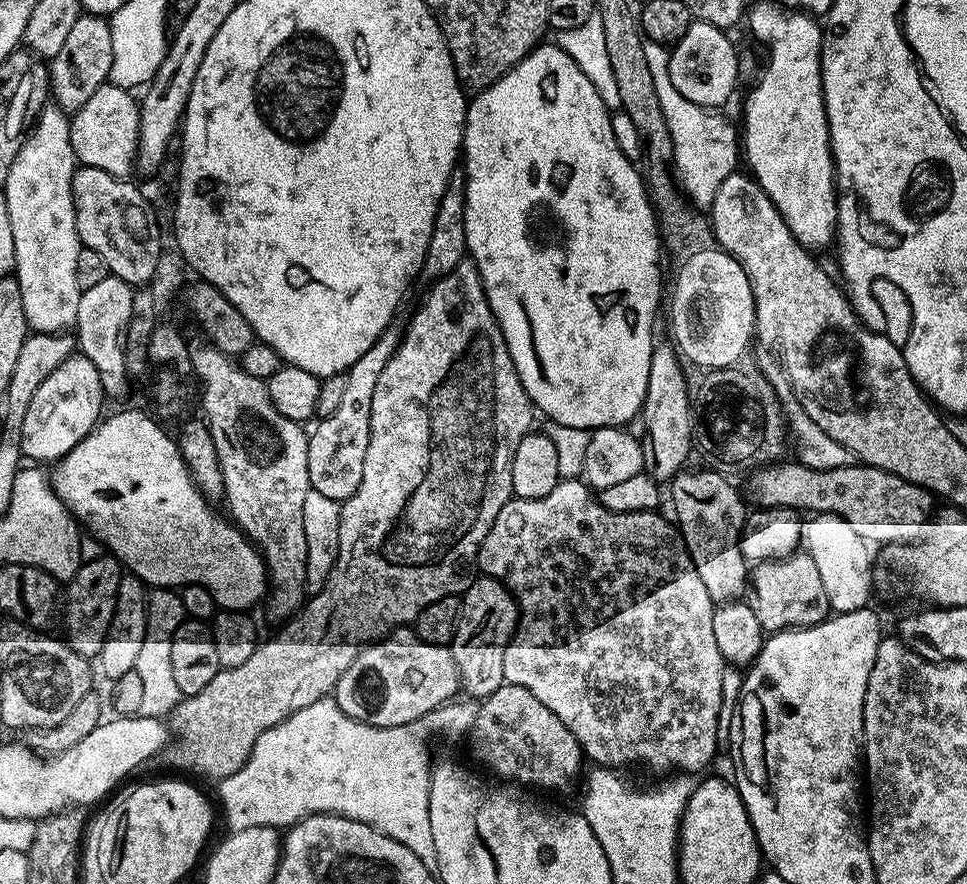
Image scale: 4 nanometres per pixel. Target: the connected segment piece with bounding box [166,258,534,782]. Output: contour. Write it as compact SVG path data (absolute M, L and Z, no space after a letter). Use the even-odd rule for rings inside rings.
M465 258L453 272L441 276L431 287L432 289L425 294L420 309L413 314L408 329L406 327L403 329L402 339L396 348L396 353L390 358L390 362L386 362L386 370L382 370L381 376L378 377L378 386L374 386L374 398L370 402L370 446L366 446L366 466L362 466L362 482L358 482L358 490L354 490L352 497L340 505L338 558L330 570L328 581L301 607L297 615L291 617L281 627L285 628L277 636L272 636L269 640L261 639L256 645L254 654L250 654L250 658L246 658L242 666L221 668L215 678L210 681L210 686L206 686L206 690L202 690L197 696L185 696L181 699L179 706L170 713L172 741L166 755L168 754L174 763L189 764L190 767L197 768L202 775L213 776L213 781L216 782L234 774L250 758L254 750L254 742L258 742L259 736L266 730L290 718L290 714L302 710L302 706L310 706L323 696L332 696L338 678L342 678L346 666L350 666L350 662L363 645L373 643L401 626L411 625L416 615L426 606L430 606L430 602L438 602L444 596L456 596L463 593L473 579L472 568L474 572L478 550L490 526L494 526L494 518L498 518L498 510L502 510L502 506L506 506L506 502L512 496L512 483L510 482L512 450L533 427L534 405L518 378L518 370L514 370L510 350L506 346L502 330L488 305L484 283L480 281L475 262L471 258Z

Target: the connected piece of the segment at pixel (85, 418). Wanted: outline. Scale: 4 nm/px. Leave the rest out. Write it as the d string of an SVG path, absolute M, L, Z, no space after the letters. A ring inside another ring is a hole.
M73 354L62 362L30 398L30 407L24 411L22 430L20 431L20 451L29 461L49 460L55 462L72 453L74 446L89 436L100 423L100 407L106 403L104 387L98 378L98 370L90 358L82 354Z

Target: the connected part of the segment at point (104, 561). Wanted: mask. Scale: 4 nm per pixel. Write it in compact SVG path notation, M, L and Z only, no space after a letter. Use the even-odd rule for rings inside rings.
M103 554L93 560L85 559L77 569L75 576L67 581L68 593L62 596L62 616L64 612L64 632L66 643L79 656L99 657L102 646L108 637L108 631L114 618L118 586L122 575L122 565L115 556Z

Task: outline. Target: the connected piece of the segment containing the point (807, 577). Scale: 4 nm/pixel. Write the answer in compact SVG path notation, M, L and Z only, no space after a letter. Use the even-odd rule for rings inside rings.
M797 550L780 560L761 560L750 572L750 603L765 633L793 628L811 628L829 619L828 588L822 586L822 574L814 566L814 558Z

